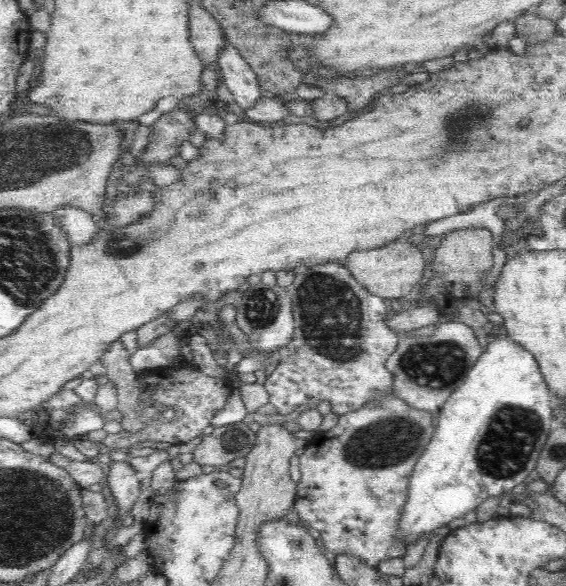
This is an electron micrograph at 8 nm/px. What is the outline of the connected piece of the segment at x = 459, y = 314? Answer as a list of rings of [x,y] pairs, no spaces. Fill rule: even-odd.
[[[465,228],[450,231],[448,234],[441,237],[441,246],[436,250],[435,259],[433,262],[433,277],[423,286],[419,287],[421,295],[420,300],[415,306],[424,306],[427,302],[435,304],[441,315],[449,314],[449,321],[463,322],[467,327],[475,332],[477,339],[486,342],[494,336],[496,327],[491,323],[485,314],[481,312],[481,302],[478,298],[481,296],[481,291],[485,290],[485,285],[480,281],[489,273],[493,265],[493,256],[491,252],[497,248],[493,241],[491,232],[485,228]]]

